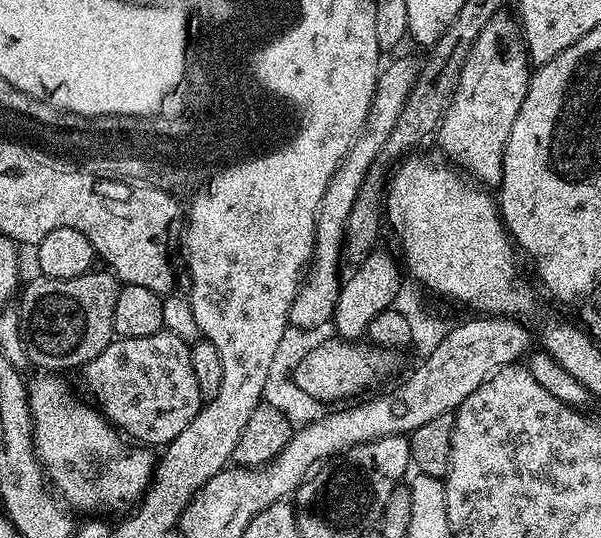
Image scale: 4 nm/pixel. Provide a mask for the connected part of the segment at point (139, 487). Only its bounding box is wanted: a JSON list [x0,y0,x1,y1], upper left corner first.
[28,374,154,514]

